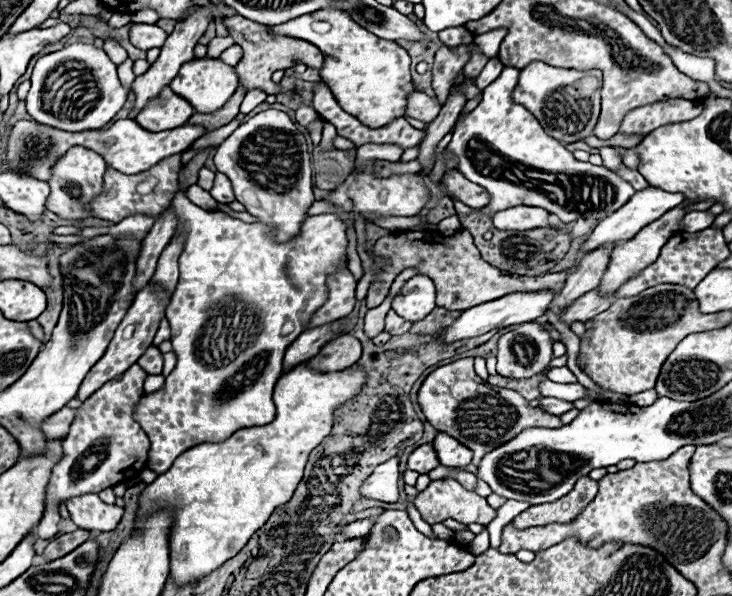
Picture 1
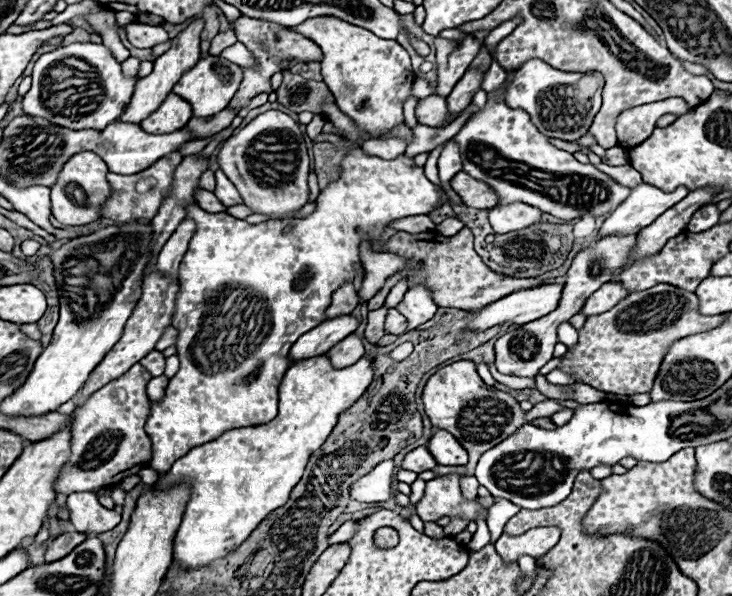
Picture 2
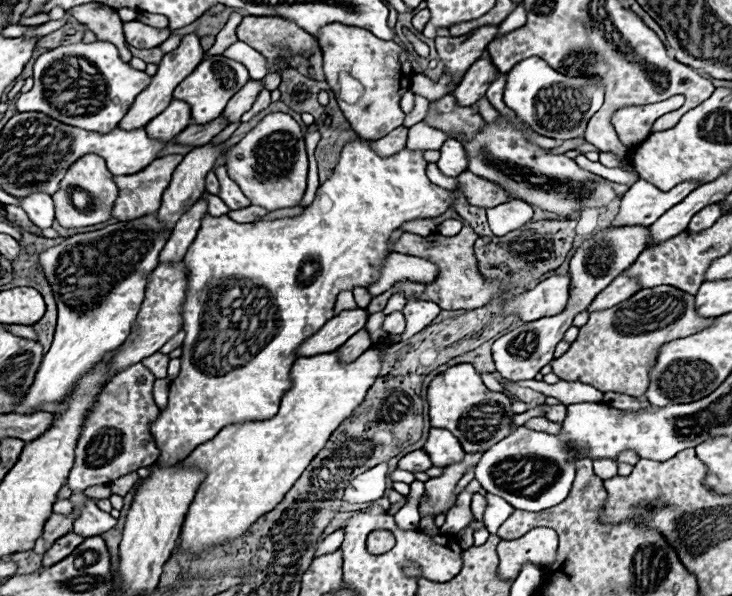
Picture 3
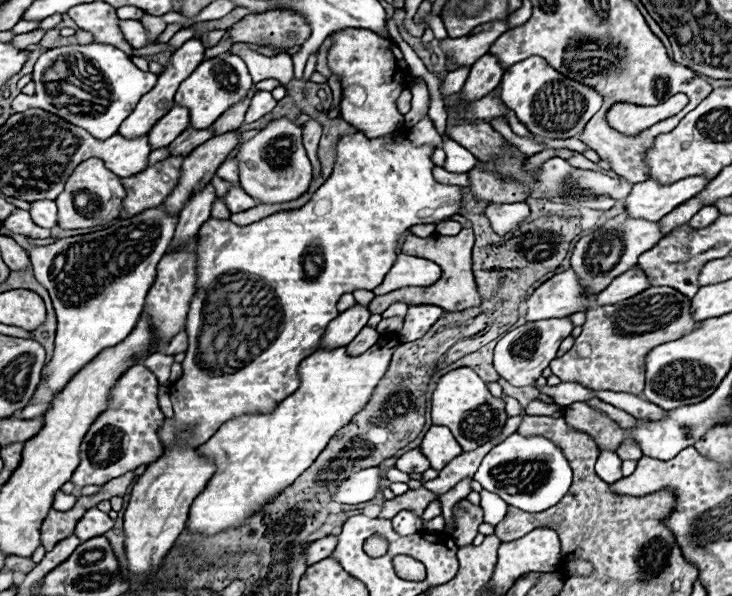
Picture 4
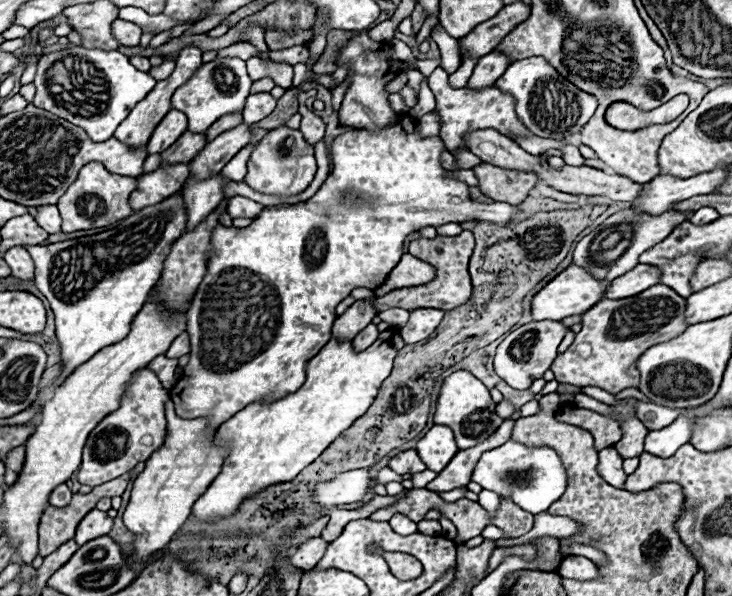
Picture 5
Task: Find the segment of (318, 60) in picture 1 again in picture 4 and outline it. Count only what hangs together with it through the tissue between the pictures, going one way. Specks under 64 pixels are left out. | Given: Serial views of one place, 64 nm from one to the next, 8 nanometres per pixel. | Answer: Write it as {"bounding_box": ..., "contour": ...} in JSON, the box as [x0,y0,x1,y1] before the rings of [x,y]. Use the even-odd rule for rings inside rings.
{"bounding_box":[212,8,310,136],"contour":[[[274,8],[268,12],[248,14],[230,30],[232,42],[250,42],[268,48],[300,46],[310,36],[308,22],[294,10]],[[250,90],[248,96],[246,96],[240,104],[232,106],[228,112],[224,112],[224,114],[212,124],[216,136],[218,136],[218,134],[224,134],[224,132],[228,132],[228,130],[238,130],[238,128],[242,126],[242,122],[244,122],[244,112],[246,112],[246,108],[248,108],[248,100],[252,98],[252,92],[256,92],[256,90]]]}

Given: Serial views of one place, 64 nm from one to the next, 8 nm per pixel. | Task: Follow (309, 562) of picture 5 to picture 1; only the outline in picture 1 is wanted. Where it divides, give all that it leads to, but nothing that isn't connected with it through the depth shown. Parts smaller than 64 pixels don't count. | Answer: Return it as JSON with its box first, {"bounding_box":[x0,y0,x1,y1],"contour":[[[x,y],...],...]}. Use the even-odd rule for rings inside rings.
{"bounding_box":[338,518,374,540],"contour":[[[372,518],[348,522],[348,524],[342,528],[342,532],[338,534],[338,538],[344,538],[344,540],[348,540],[348,538],[362,538],[364,534],[370,532],[370,526],[372,526],[372,524],[374,524]]]}

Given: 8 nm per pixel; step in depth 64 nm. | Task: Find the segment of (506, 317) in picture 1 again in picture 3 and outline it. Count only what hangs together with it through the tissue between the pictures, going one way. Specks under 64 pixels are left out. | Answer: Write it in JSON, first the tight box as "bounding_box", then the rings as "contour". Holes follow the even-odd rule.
{"bounding_box":[504,274,570,322],"contour":[[[570,274],[552,276],[540,282],[534,290],[528,290],[504,306],[504,314],[518,314],[524,322],[534,322],[546,316],[556,316],[568,306]]]}

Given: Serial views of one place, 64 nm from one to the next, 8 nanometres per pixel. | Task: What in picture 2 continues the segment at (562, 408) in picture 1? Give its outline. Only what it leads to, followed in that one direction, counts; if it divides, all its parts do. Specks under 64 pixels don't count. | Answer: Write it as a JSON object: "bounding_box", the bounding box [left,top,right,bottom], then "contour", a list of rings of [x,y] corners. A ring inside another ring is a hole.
{"bounding_box":[526,400,564,420],"contour":[[[546,400],[546,402],[536,404],[532,410],[528,410],[528,412],[526,412],[526,420],[548,418],[548,416],[552,416],[554,412],[558,412],[558,410],[562,410],[562,408],[564,408],[564,406],[560,406],[560,404],[554,402],[554,400]]]}

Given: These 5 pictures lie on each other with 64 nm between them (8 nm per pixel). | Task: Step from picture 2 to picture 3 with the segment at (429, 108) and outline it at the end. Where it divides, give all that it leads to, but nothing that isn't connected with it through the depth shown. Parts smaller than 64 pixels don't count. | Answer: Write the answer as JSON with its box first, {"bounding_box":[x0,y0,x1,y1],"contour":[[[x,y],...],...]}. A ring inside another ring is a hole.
{"bounding_box":[424,94,486,142],"contour":[[[452,94],[440,98],[436,102],[436,108],[430,106],[424,122],[446,132],[450,138],[460,140],[460,142],[472,140],[486,124],[476,108],[460,106]]]}

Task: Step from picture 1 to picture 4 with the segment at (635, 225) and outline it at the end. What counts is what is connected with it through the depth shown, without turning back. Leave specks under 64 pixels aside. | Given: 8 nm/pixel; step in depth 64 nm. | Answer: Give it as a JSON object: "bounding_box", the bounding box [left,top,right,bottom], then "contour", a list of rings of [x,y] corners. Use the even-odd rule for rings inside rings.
{"bounding_box":[626,176,710,220],"contour":[[[690,176],[668,186],[658,184],[656,180],[634,184],[632,194],[626,198],[626,214],[646,220],[660,220],[682,202],[700,194],[708,184],[710,178],[706,176]]]}

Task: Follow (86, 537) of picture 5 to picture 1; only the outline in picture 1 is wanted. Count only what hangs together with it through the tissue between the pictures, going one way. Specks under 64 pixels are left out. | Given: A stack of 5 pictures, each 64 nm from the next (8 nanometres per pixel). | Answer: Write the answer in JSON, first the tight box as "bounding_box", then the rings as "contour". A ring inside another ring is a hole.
{"bounding_box":[66,494,122,532],"contour":[[[84,494],[84,496],[74,496],[66,500],[68,512],[72,522],[90,532],[110,532],[118,526],[122,518],[122,508],[104,504],[98,494]]]}

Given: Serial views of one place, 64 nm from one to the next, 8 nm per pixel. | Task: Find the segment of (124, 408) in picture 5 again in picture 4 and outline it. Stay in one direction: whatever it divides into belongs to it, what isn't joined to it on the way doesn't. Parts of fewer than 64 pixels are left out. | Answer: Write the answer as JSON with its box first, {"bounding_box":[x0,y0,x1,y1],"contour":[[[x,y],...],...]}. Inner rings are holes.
{"bounding_box":[72,364,164,488],"contour":[[[136,364],[112,388],[108,410],[96,418],[84,436],[80,466],[76,468],[72,482],[80,488],[90,484],[102,486],[112,478],[136,470],[140,464],[150,464],[164,450],[158,436],[160,424],[164,424],[164,414],[158,406],[158,380],[146,366]]]}

